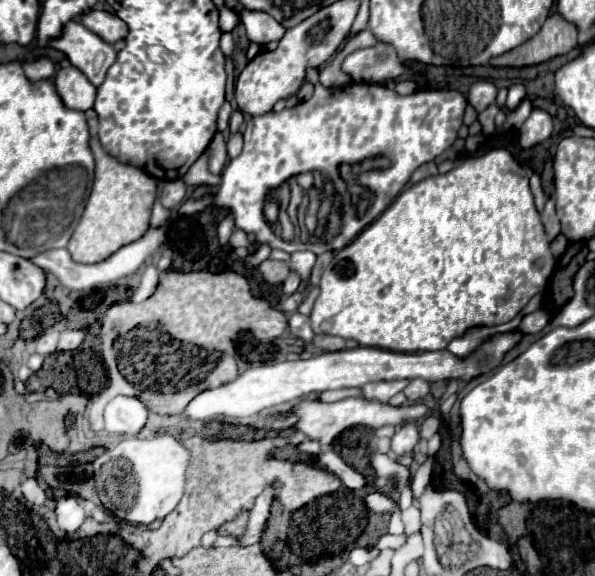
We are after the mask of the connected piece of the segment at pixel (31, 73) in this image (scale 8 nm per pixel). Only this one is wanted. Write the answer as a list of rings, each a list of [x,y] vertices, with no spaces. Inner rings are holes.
[[[43,56],[31,62],[23,62],[23,70],[29,80],[41,80],[41,78],[51,78],[55,74],[55,64],[51,62],[51,58]]]

